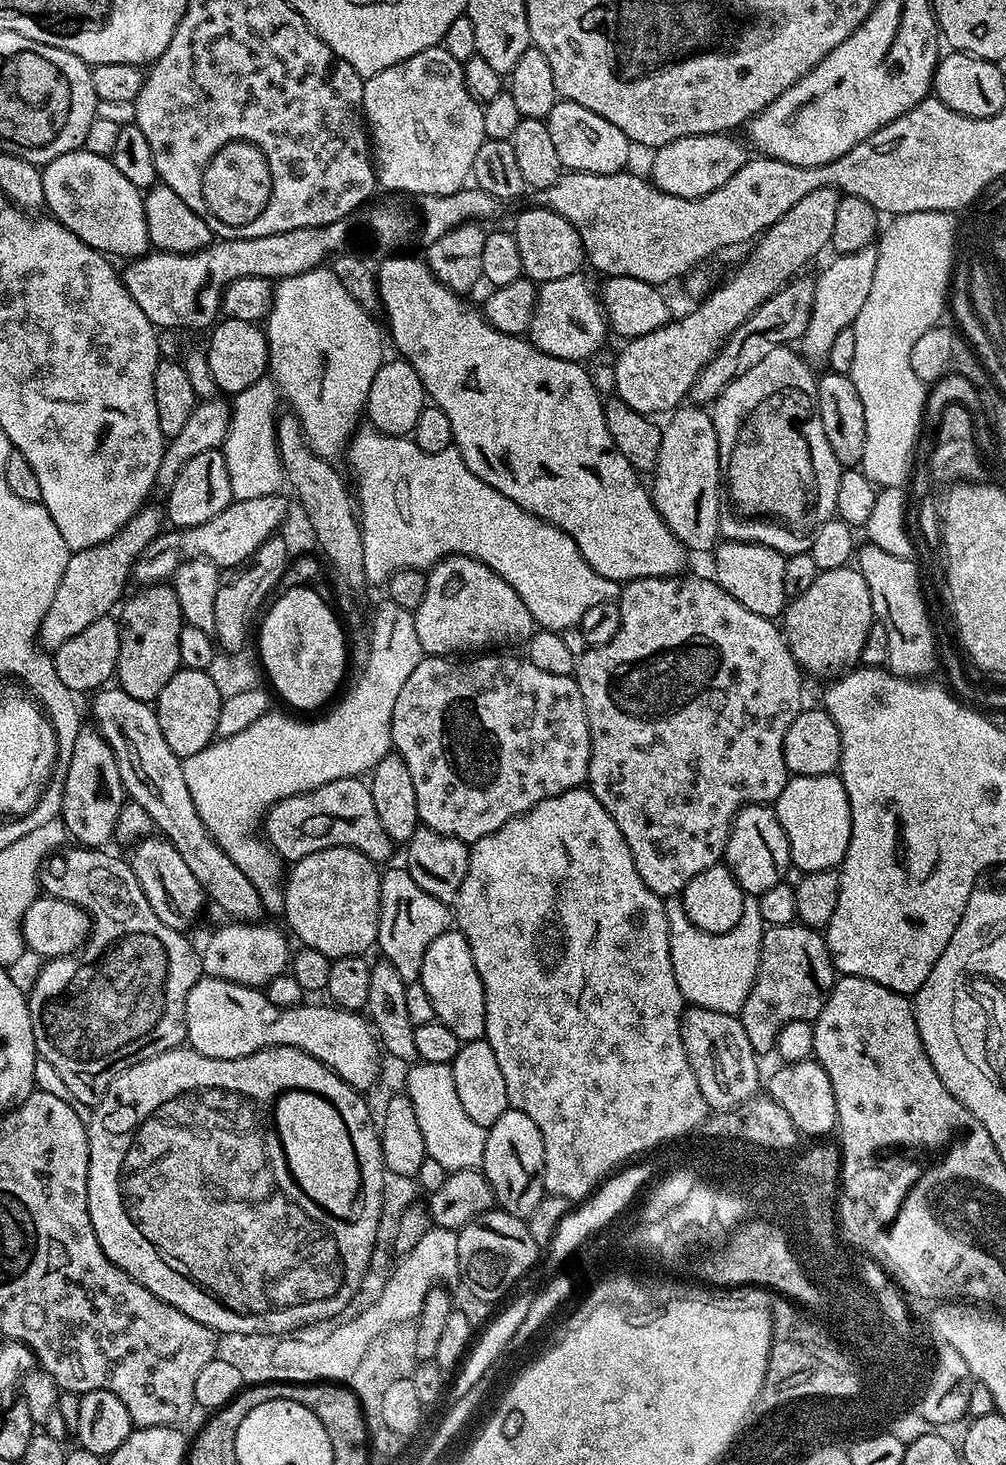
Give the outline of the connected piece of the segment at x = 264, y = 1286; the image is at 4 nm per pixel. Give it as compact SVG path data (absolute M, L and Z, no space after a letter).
M181 1046L169 1048L168 1051L158 1054L154 1058L138 1062L113 1080L106 1095L100 1099L99 1104L95 1105L93 1120L86 1125L88 1129L88 1209L90 1210L90 1222L94 1226L94 1234L98 1238L98 1246L102 1246L102 1254L106 1254L106 1258L110 1262L114 1262L114 1266L118 1266L126 1274L130 1274L130 1278L134 1278L134 1282L146 1286L146 1290L150 1290L150 1294L162 1298L162 1302L182 1310L182 1314L194 1318L194 1322L202 1322L202 1326L213 1328L218 1334L233 1332L234 1334L280 1336L281 1334L292 1334L295 1328L300 1328L303 1324L316 1326L323 1320L339 1317L341 1315L339 1312L343 1308L347 1309L356 1293L361 1291L364 1276L370 1271L372 1250L376 1247L377 1242L376 1231L380 1225L380 1212L384 1208L386 1169L383 1150L380 1148L381 1133L378 1131L377 1121L372 1121L372 1112L364 1100L367 1099L349 1086L339 1074L329 1070L326 1065L318 1062L310 1054L290 1046L264 1048L260 1052L233 1060L206 1058L195 1052L191 1046Z

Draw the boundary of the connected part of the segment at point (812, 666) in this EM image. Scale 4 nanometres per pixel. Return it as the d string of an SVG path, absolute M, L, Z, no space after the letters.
M854 566L819 571L814 582L800 596L795 597L782 613L782 631L788 639L792 657L807 675L809 672L812 676L836 678L845 670L851 669L859 661L856 659L863 654L872 628L874 629L874 617L870 586L866 586L866 578L862 578L862 574Z

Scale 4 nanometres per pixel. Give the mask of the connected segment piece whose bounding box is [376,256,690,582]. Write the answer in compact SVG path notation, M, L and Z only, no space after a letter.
M392 256L384 265L379 265L378 275L376 277L376 286L380 289L380 302L383 315L388 315L387 335L392 335L392 344L397 348L399 355L409 364L418 370L418 378L422 378L427 399L433 405L439 407L450 420L450 430L452 431L451 443L457 450L464 449L462 458L470 471L478 478L484 476L482 482L486 486L494 486L498 494L506 494L510 502L518 502L522 510L526 510L531 516L537 516L539 520L545 520L547 524L554 525L558 530L562 530L578 546L582 558L602 578L610 578L617 582L627 582L637 580L638 578L654 578L655 576L680 576L685 571L684 563L690 559L684 544L674 538L674 534L662 522L658 510L654 506L649 489L638 475L635 468L614 446L614 438L606 426L604 417L605 401L600 400L600 392L596 389L596 384L592 381L590 373L584 369L583 363L574 361L563 361L562 358L554 358L542 350L536 349L528 338L524 336L511 336L502 334L502 330L494 330L490 322L485 318L483 311L479 307L471 308L467 304L465 297L459 292L452 292L438 277L429 270L427 263L416 256Z

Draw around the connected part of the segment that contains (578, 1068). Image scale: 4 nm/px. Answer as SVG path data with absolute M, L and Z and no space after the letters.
M581 786L566 790L554 798L546 798L542 802L538 802L530 811L523 812L521 816L515 816L513 820L508 820L498 830L494 830L490 834L486 834L474 841L468 854L466 878L462 878L462 886L456 895L454 924L458 931L466 938L466 942L470 946L470 954L474 954L474 966L478 966L478 974L484 983L484 997L486 998L486 1026L484 1027L484 1036L493 1048L494 1054L496 1054L496 1060L498 1060L498 1064L500 1065L500 1071L504 1075L508 1103L513 1109L528 1114L531 1121L541 1131L542 1142L545 1144L542 1179L545 1193L549 1197L551 1195L561 1196L564 1200L583 1202L600 1187L607 1177L615 1173L621 1166L627 1165L633 1158L636 1158L631 1158L631 1156L636 1156L639 1152L646 1151L647 1148L652 1150L657 1146L663 1146L668 1141L673 1141L677 1137L687 1137L697 1130L698 1122L700 1121L700 1112L705 1110L708 1104L702 1098L702 1090L698 1090L698 1078L694 1078L694 1070L690 1066L690 1062L686 1058L686 1050L682 1046L680 1015L684 1012L686 1001L682 993L679 992L678 984L674 978L674 970L671 969L670 942L668 941L668 926L667 916L664 913L664 900L654 895L646 886L646 882L642 882L642 874L638 874L638 866L630 854L630 846L626 846L626 838L622 838L622 830L618 830L618 822L614 822L614 818L610 818L606 806L602 806L602 802L598 802L598 798L594 798L591 790Z

